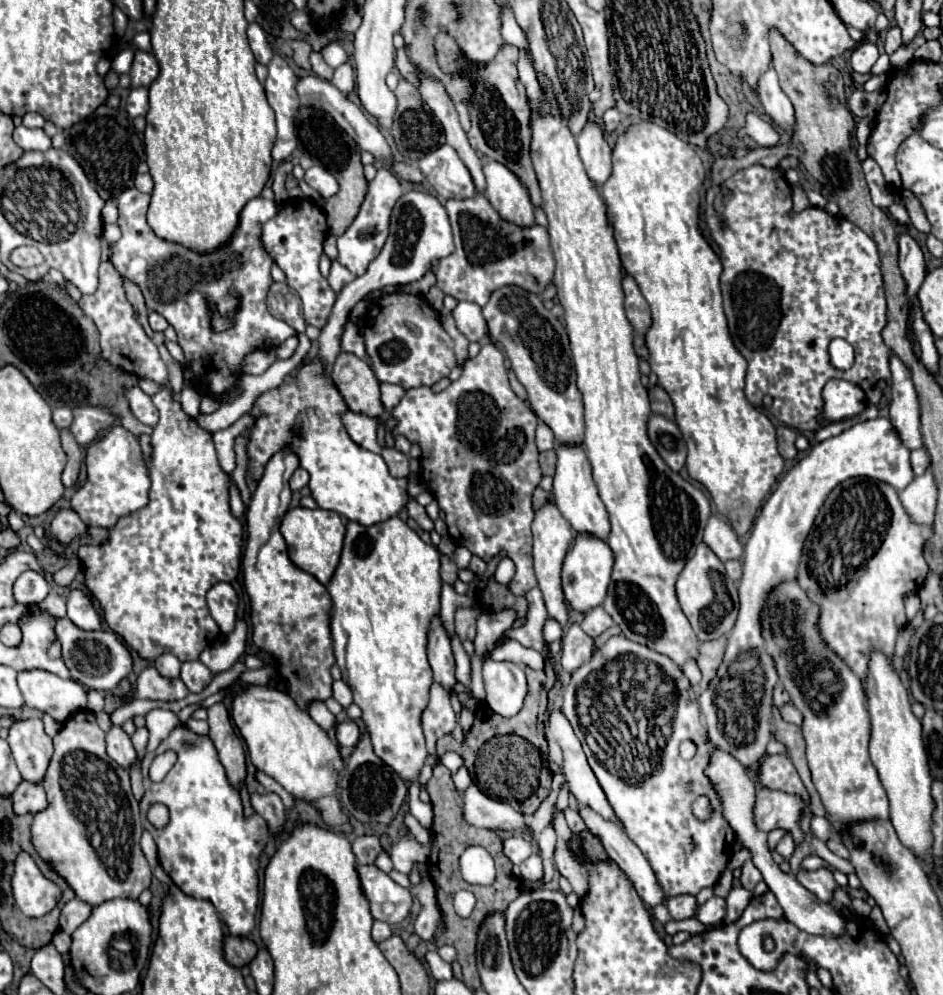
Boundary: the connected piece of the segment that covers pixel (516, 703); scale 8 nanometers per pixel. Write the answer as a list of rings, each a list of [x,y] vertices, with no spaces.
[[[487,658],[483,662],[485,702],[499,716],[515,716],[527,694],[527,680],[523,666],[513,662],[495,662]]]

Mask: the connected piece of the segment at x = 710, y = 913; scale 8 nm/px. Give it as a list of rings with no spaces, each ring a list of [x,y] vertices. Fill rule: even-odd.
[[[713,896],[713,898],[709,898],[705,904],[699,904],[695,918],[697,918],[699,922],[703,922],[705,926],[717,926],[717,924],[723,922],[725,912],[727,912],[727,902],[725,902],[725,898]]]

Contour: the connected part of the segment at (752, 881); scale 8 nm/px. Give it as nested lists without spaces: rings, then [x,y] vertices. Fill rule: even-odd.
[[[747,860],[741,870],[743,870],[743,874],[741,874],[741,884],[743,884],[743,888],[747,888],[747,890],[753,890],[753,888],[757,886],[757,882],[763,878],[761,872],[755,868],[755,864],[753,864],[751,860]]]

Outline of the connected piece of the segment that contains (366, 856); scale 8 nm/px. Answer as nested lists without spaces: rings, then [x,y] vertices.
[[[363,834],[363,836],[355,838],[355,842],[351,844],[351,848],[353,848],[353,854],[357,856],[359,864],[371,864],[377,858],[377,854],[379,854],[381,844],[379,844],[377,836]]]

